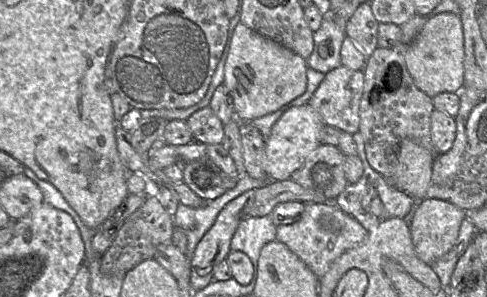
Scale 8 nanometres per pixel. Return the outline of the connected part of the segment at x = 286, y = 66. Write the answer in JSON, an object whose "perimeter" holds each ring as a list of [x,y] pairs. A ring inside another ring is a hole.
{"perimeter":[[[236,25],[225,63],[223,84],[233,99],[239,121],[252,121],[302,95],[307,86],[306,60],[283,45],[244,25]]]}

